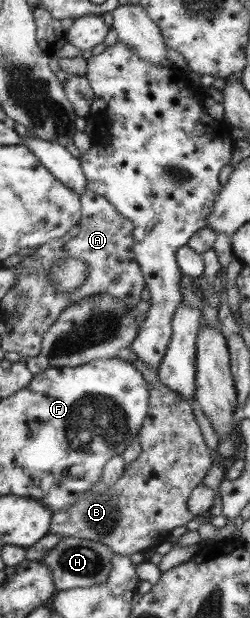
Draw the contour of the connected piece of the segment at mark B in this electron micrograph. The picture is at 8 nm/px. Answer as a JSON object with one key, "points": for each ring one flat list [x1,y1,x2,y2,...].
{"points":[[156,382,148,386,149,400,145,420,136,436,140,444,140,455,128,466,124,467,121,478,113,486,107,488,100,480,63,511,53,513,48,532,61,537,77,537,83,540,104,544,114,554,129,556,142,553,149,547,157,547,169,541,169,533,177,526,184,526,196,516,187,510,189,493,199,484,212,465,211,453,201,437,199,426,193,419,191,404,183,400,176,392]]}

